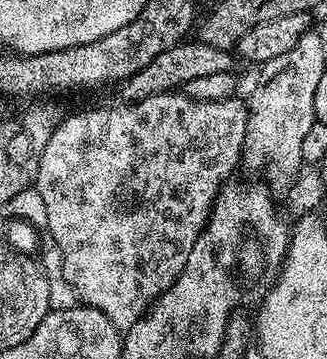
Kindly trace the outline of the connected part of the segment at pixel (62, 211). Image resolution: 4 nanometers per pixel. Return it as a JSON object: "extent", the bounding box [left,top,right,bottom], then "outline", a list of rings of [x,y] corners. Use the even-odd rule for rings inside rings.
{"extent":[36,92,248,331],"outline":[[[185,92],[161,93],[148,99],[117,103],[111,109],[86,109],[83,113],[74,113],[71,117],[63,116],[58,126],[52,131],[52,139],[44,147],[40,155],[40,167],[36,178],[36,188],[44,199],[44,212],[48,215],[48,227],[45,232],[56,239],[62,252],[64,278],[76,291],[79,302],[91,305],[96,311],[104,311],[108,319],[123,331],[128,330],[140,320],[154,300],[170,287],[174,280],[184,271],[184,263],[188,263],[188,251],[192,251],[192,243],[202,234],[206,221],[214,209],[214,201],[222,186],[231,180],[234,168],[239,168],[246,134],[246,114],[248,105],[241,96],[235,95],[219,101],[197,101],[195,97],[187,97]]]}

